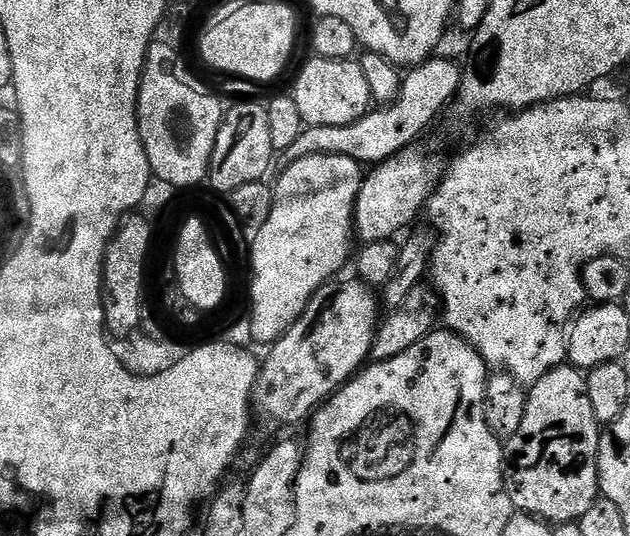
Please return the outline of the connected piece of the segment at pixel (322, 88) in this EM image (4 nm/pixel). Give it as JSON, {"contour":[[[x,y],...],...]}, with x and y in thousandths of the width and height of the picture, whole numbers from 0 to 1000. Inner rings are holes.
{"contour":[[[503,103],[494,108],[494,114],[475,132],[473,146],[467,151],[467,168],[463,168],[470,198],[476,203],[481,235],[546,237],[552,229],[565,229],[565,222],[587,209],[590,190],[584,170],[584,147],[578,147],[578,132],[567,112],[514,110]]]}

